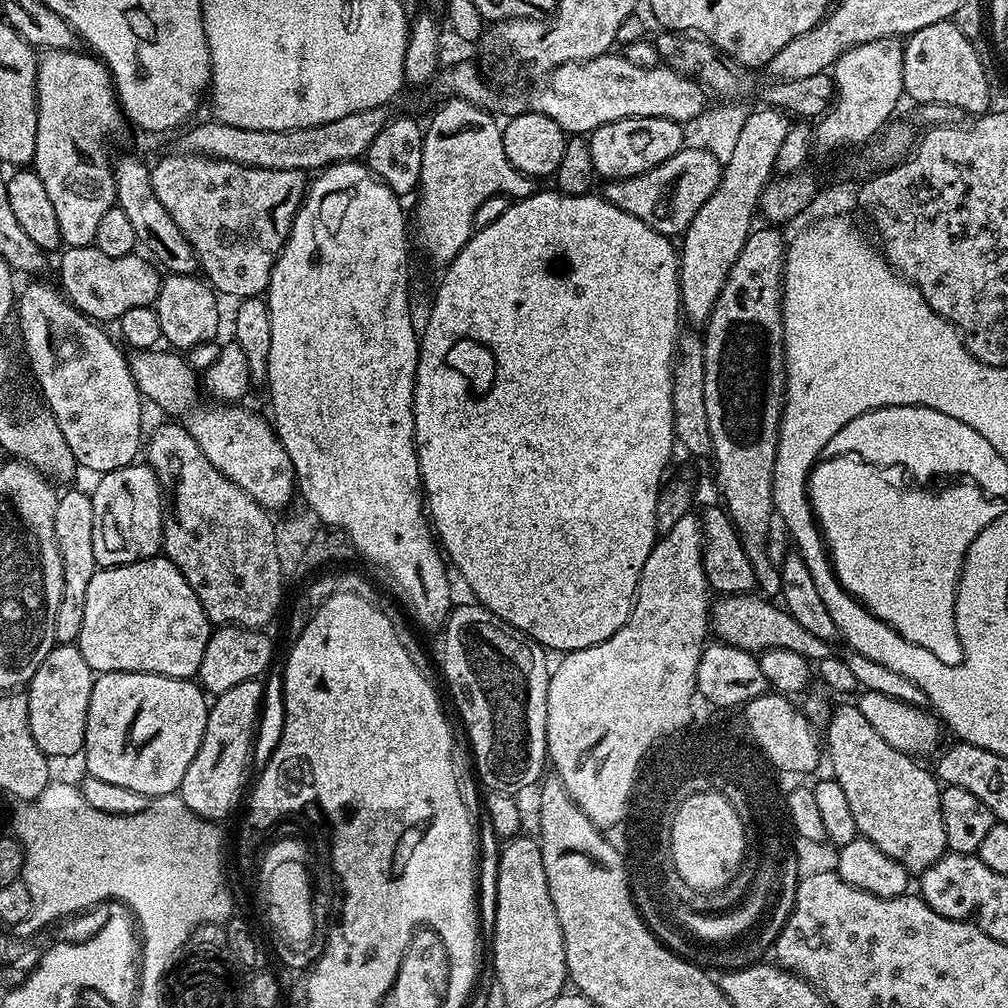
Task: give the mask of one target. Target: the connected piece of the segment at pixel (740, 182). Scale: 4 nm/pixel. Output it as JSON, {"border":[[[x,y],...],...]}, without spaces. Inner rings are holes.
{"border":[[[775,108],[755,109],[744,123],[735,143],[732,157],[723,165],[719,186],[710,200],[694,216],[694,221],[684,232],[680,244],[680,296],[685,319],[705,323],[729,270],[745,245],[746,238],[754,227],[761,194],[773,177],[779,147],[790,127],[789,119]],[[720,202],[720,208],[715,204]]]}

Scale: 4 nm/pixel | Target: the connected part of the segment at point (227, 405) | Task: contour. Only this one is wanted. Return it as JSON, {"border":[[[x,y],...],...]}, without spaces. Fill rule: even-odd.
{"border":[[[136,350],[131,353],[128,366],[141,397],[169,412],[172,415],[169,417],[179,418],[206,458],[225,478],[234,482],[234,486],[246,490],[254,502],[269,510],[286,507],[298,489],[290,454],[286,454],[282,442],[276,437],[275,427],[265,417],[264,421],[258,413],[240,408],[244,406],[236,402],[216,402],[211,405],[213,408],[199,408],[196,399],[202,396],[202,388],[198,383],[198,372],[183,355],[172,350],[160,351]]]}

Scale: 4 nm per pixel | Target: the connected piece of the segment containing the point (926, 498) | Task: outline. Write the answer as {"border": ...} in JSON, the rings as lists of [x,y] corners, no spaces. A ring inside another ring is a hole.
{"border":[[[825,448],[815,464],[813,464],[811,472],[808,473],[808,484],[814,484],[814,496],[808,496],[808,502],[812,506],[812,514],[816,518],[816,523],[820,525],[828,555],[832,561],[832,571],[835,572],[836,579],[840,581],[843,588],[849,594],[855,596],[883,624],[888,624],[898,635],[906,638],[906,642],[914,642],[914,646],[922,646],[922,650],[930,650],[930,654],[934,654],[934,658],[938,658],[938,662],[946,662],[946,666],[958,666],[961,664],[964,659],[964,651],[956,629],[956,587],[960,581],[960,571],[964,565],[966,554],[974,542],[974,538],[978,538],[978,534],[982,534],[982,530],[986,530],[986,526],[990,526],[990,522],[994,522],[994,518],[1001,516],[1006,510],[1005,501],[998,497],[990,496],[988,492],[978,489],[977,486],[974,488],[950,486],[948,489],[935,491],[926,490],[925,488],[907,488],[899,485],[898,482],[888,480],[888,476],[880,476],[880,472],[876,472],[876,468],[866,468],[864,460],[860,460],[860,452],[836,452],[836,456],[828,456],[828,451]],[[816,484],[886,484],[886,488],[882,488],[882,494],[886,494],[888,498],[886,498],[886,502],[878,502],[878,504],[888,506],[888,510],[894,514],[894,518],[890,518],[890,520],[830,520],[826,516],[826,512],[822,510],[822,504],[820,504],[820,498],[818,498],[818,492],[816,492]],[[916,510],[922,510],[922,516],[914,516]]]}

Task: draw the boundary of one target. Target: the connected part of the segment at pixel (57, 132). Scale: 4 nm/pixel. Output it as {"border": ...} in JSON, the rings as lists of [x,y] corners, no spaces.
{"border":[[[45,51],[39,57],[36,65],[36,109],[38,110],[38,142],[36,143],[36,159],[34,161],[34,170],[38,178],[42,178],[42,186],[46,186],[46,194],[50,202],[54,205],[54,214],[58,218],[58,230],[60,239],[69,248],[87,248],[93,243],[98,234],[98,222],[102,219],[102,214],[110,210],[116,204],[116,177],[114,175],[113,165],[108,164],[108,136],[115,132],[120,132],[126,128],[126,117],[121,109],[120,101],[116,98],[116,89],[112,82],[112,75],[108,69],[95,55],[79,56],[79,51],[54,52]]]}

